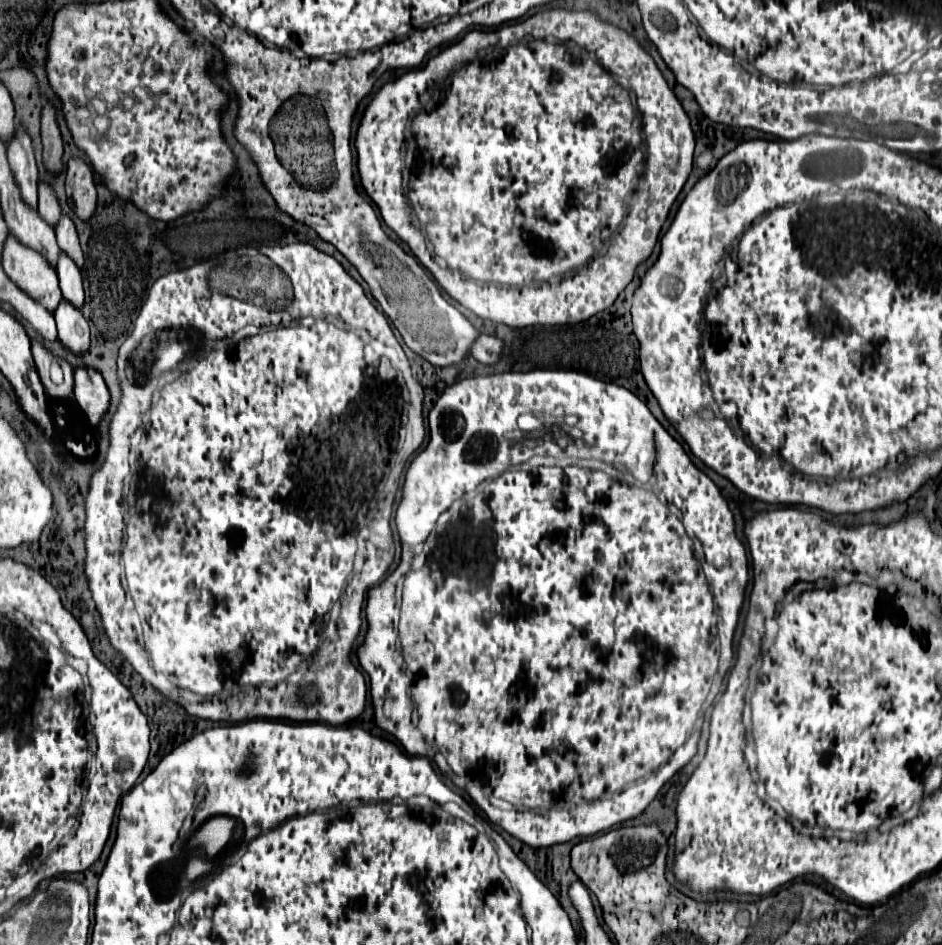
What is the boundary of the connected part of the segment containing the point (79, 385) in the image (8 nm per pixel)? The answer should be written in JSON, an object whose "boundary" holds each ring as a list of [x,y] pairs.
{"boundary":[[[91,368],[75,370],[75,400],[93,428],[99,428],[103,414],[109,410],[109,390],[103,376]]]}

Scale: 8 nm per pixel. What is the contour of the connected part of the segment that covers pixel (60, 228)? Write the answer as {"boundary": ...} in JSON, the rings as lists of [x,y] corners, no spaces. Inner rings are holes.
{"boundary":[[[63,214],[61,220],[59,220],[59,224],[57,224],[57,228],[55,228],[55,232],[57,232],[57,244],[59,244],[59,248],[83,270],[85,258],[83,258],[83,250],[79,246],[79,238],[77,238],[77,232],[75,232],[75,226],[73,226],[71,218]]]}

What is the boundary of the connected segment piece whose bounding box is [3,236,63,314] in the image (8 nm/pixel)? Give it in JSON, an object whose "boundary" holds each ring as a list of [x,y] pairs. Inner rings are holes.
{"boundary":[[[9,236],[3,250],[3,270],[17,288],[25,290],[27,296],[33,296],[33,300],[43,304],[47,312],[53,314],[57,310],[57,304],[63,300],[57,272],[53,272],[41,254]]]}

